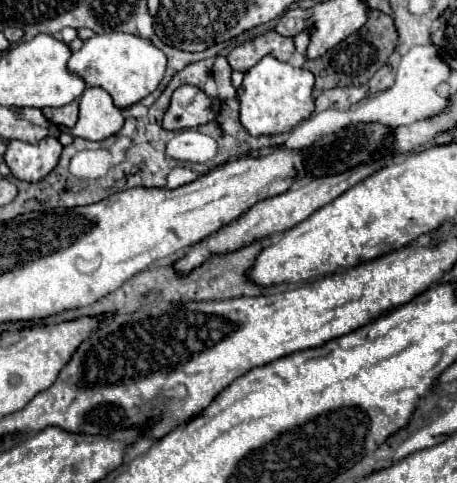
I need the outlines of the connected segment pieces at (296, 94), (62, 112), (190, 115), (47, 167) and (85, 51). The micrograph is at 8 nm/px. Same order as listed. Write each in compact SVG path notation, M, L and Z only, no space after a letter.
M266 55L260 63L256 63L250 71L244 73L244 81L238 87L240 101L240 123L244 129L258 135L278 135L290 131L302 119L308 119L314 111L314 75L306 69L294 69L288 63Z
M72 101L72 103L68 103L68 105L56 107L56 109L46 107L42 113L44 113L44 117L50 119L52 123L72 129L72 127L76 125L76 121L78 121L78 101Z
M182 85L174 91L170 107L164 115L166 131L182 131L204 125L218 115L218 99L208 97L192 85Z
M44 137L34 145L26 141L8 141L4 161L12 177L26 183L36 183L56 167L60 153L62 145L56 137Z
M112 31L86 39L82 49L68 59L68 71L80 75L86 87L102 87L118 109L126 109L158 87L166 71L166 57L148 39Z

